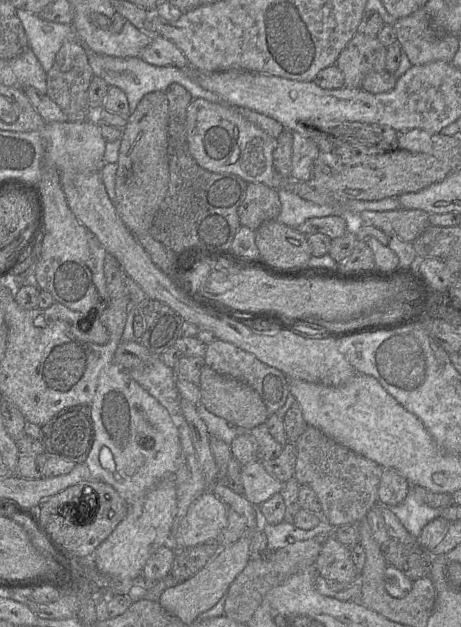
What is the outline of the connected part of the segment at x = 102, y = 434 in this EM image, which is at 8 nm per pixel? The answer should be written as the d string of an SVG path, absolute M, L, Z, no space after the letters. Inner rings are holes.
M110 363L98 378L90 403L92 442L84 463L93 480L112 486L128 505L139 500L165 476L174 476L179 457L179 434L167 409L135 381L128 371Z

